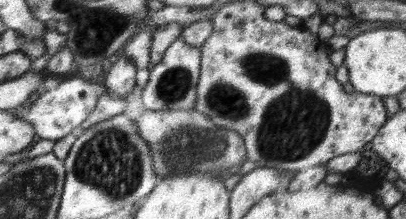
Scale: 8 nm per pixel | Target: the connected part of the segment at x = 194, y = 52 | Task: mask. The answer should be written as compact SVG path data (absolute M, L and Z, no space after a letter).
M178 35L162 55L162 60L150 71L149 81L143 88L142 102L146 110L180 110L192 109L196 100L197 82L199 81L201 50L199 47L184 42Z

